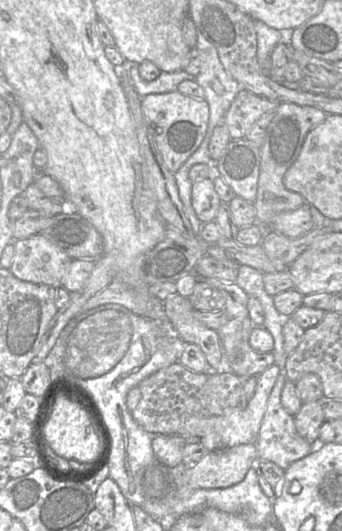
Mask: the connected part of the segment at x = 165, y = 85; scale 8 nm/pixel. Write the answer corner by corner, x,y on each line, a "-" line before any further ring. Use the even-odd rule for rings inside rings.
130,63
129,76
137,93
144,97
149,94
162,94
174,92
178,85
185,80
193,80
194,77
185,70
175,72
161,72
153,81
144,80
138,70
138,65

